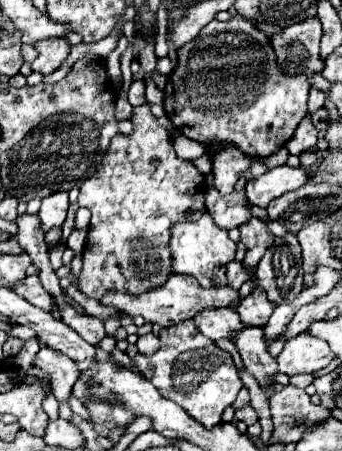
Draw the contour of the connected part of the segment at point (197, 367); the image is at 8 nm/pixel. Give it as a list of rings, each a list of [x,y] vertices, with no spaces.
[[[185,320],[183,324],[175,324],[175,326],[169,326],[169,328],[165,328],[167,330],[167,338],[161,338],[161,340],[167,340],[167,344],[163,344],[163,348],[159,348],[153,356],[145,356],[145,354],[137,354],[133,360],[131,360],[131,364],[139,370],[139,374],[143,374],[157,390],[159,390],[159,394],[163,396],[163,398],[169,398],[169,400],[175,400],[189,416],[193,416],[199,424],[203,424],[205,428],[213,428],[215,424],[219,424],[221,422],[221,414],[223,414],[223,410],[229,406],[229,404],[233,404],[235,402],[235,396],[237,396],[237,392],[243,388],[243,382],[239,380],[239,374],[237,374],[237,368],[235,368],[235,364],[233,364],[233,360],[231,360],[231,356],[229,356],[229,352],[215,352],[215,356],[211,358],[207,358],[207,362],[201,362],[203,360],[203,354],[201,354],[201,348],[205,348],[203,344],[213,344],[209,338],[205,338],[203,334],[193,334],[193,330],[197,330],[195,328],[195,324],[193,324],[193,320]]]

